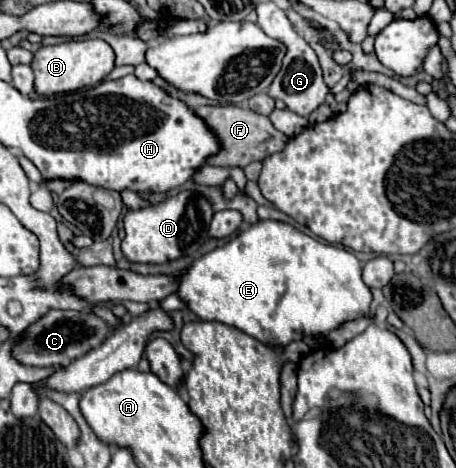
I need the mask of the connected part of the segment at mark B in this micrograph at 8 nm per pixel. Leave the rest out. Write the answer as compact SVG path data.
M71 40L57 46L41 46L33 54L31 68L35 72L35 92L39 96L53 96L61 92L73 92L85 86L97 86L115 66L113 50L101 40Z

